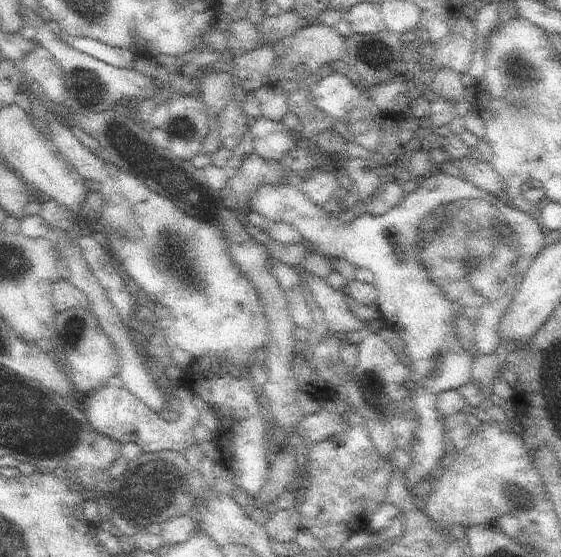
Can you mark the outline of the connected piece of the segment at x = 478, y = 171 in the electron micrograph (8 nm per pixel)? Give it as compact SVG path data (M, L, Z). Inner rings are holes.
M477 155L475 157L467 157L467 159L461 159L461 167L459 171L463 173L461 177L465 181L471 181L475 187L495 195L495 197L503 197L501 191L503 191L503 183L501 183L501 177L497 175L497 171L493 169L493 165L489 161L483 161L479 159Z

